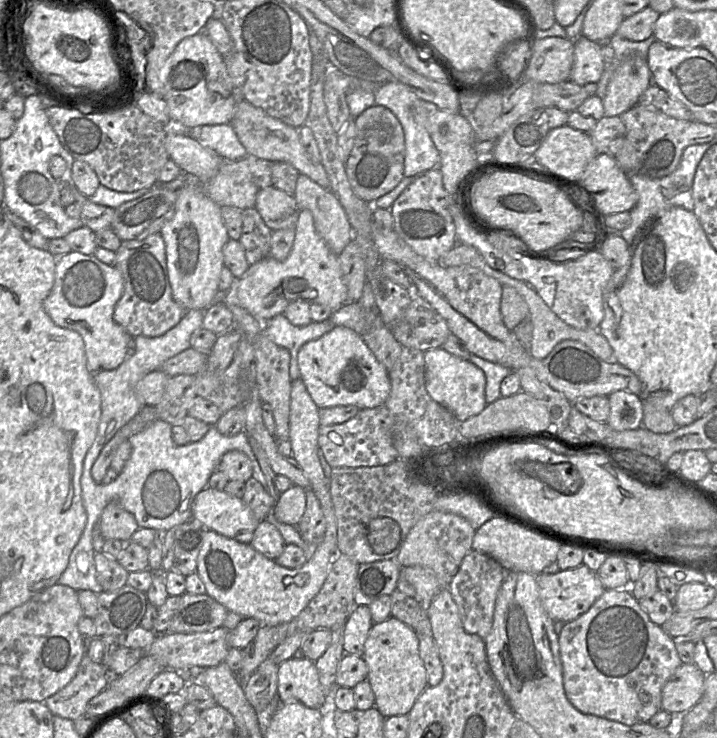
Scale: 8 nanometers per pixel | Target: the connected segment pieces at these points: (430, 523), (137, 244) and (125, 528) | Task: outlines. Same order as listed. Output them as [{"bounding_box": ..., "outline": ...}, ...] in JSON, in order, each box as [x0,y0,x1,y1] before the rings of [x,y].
[{"bounding_box":[395,511,475,587],"outline":[[[432,511],[410,530],[395,560],[401,567],[419,565],[430,569],[447,587],[466,554],[472,550],[475,532],[471,524],[459,515]]]},{"bounding_box":[113,233,187,337],"outline":[[[161,233],[142,240],[122,241],[116,253],[115,267],[121,272],[124,291],[116,303],[113,318],[132,337],[156,337],[179,323],[187,310],[172,295],[168,278],[165,242]]]},{"bounding_box":[100,501,139,542],"outline":[[[112,501],[100,516],[100,530],[104,539],[129,542],[139,528],[133,514],[125,510],[118,501]]]}]

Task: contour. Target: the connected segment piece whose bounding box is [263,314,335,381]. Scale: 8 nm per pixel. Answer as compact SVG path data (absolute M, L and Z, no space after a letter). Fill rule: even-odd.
M283 314L263 322L263 330L267 337L290 352L289 375L291 381L300 378L297 355L301 346L308 341L320 338L334 327L335 325L329 320L311 322L302 327L294 326Z

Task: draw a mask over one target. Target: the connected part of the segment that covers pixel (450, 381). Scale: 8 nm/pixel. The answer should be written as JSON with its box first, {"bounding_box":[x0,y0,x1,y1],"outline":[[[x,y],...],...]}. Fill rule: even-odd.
{"bounding_box":[424,348,486,422],"outline":[[[442,348],[425,351],[424,361],[425,386],[428,394],[434,401],[451,411],[460,422],[479,414],[486,407],[486,378],[477,366],[449,354]]]}

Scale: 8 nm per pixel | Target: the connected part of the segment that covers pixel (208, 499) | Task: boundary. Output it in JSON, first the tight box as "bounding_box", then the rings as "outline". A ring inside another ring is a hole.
{"bounding_box":[192,486,260,544],"outline":[[[209,486],[192,501],[192,519],[205,529],[244,544],[251,542],[260,523],[242,499]]]}

